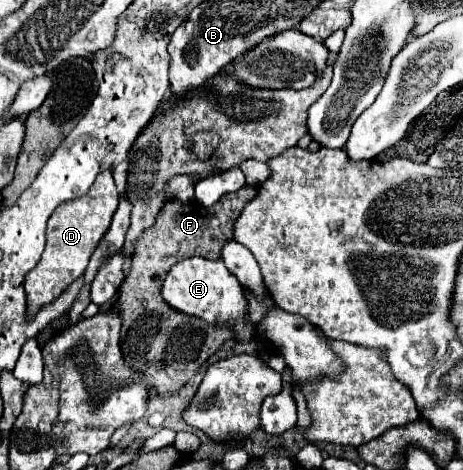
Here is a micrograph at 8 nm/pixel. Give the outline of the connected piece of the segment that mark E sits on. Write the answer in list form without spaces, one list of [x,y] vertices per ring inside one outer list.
[[[187,258],[181,264],[175,264],[161,290],[165,302],[169,302],[173,308],[207,320],[209,324],[215,322],[227,322],[235,328],[235,338],[245,340],[255,334],[255,326],[245,320],[247,314],[247,300],[243,296],[243,288],[239,280],[225,268],[223,260],[205,260],[205,258]]]

